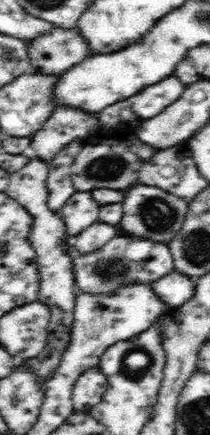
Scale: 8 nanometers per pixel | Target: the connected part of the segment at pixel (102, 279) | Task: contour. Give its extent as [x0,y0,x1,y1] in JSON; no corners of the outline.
[60,235,176,296]

